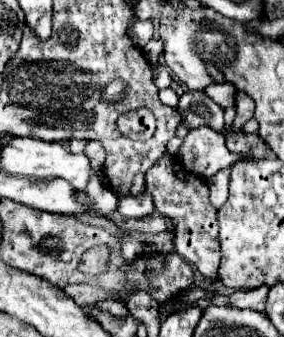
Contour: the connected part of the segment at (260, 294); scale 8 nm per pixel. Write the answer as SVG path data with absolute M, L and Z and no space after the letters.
M262 285L254 291L234 291L230 295L214 295L212 301L214 301L214 305L230 305L232 303L232 307L250 307L254 311L264 313L266 293L268 293L268 287Z

